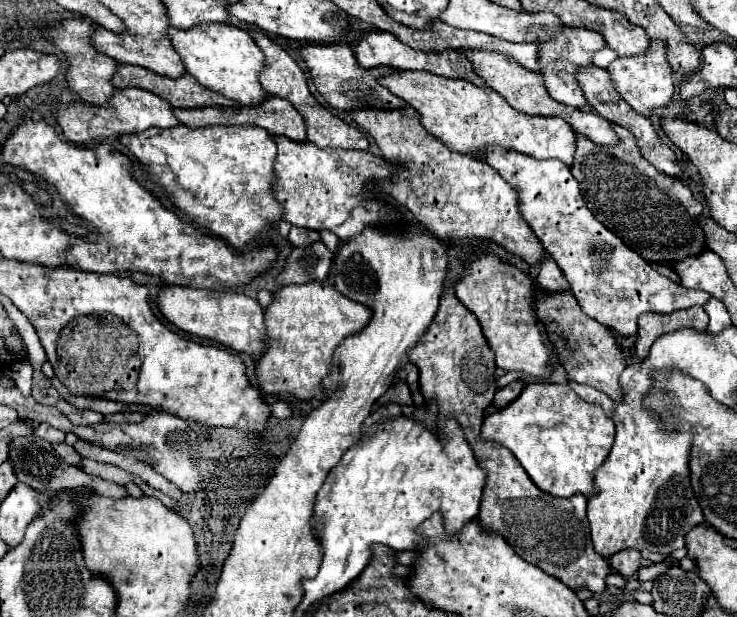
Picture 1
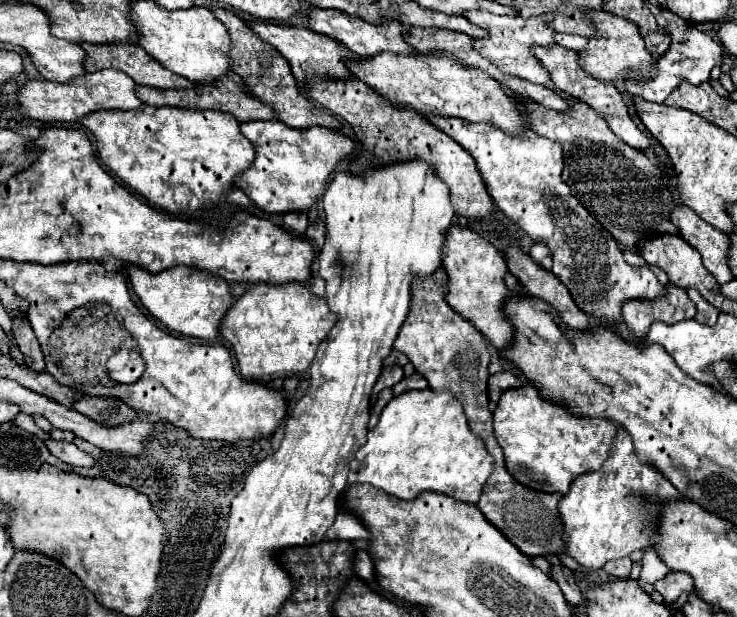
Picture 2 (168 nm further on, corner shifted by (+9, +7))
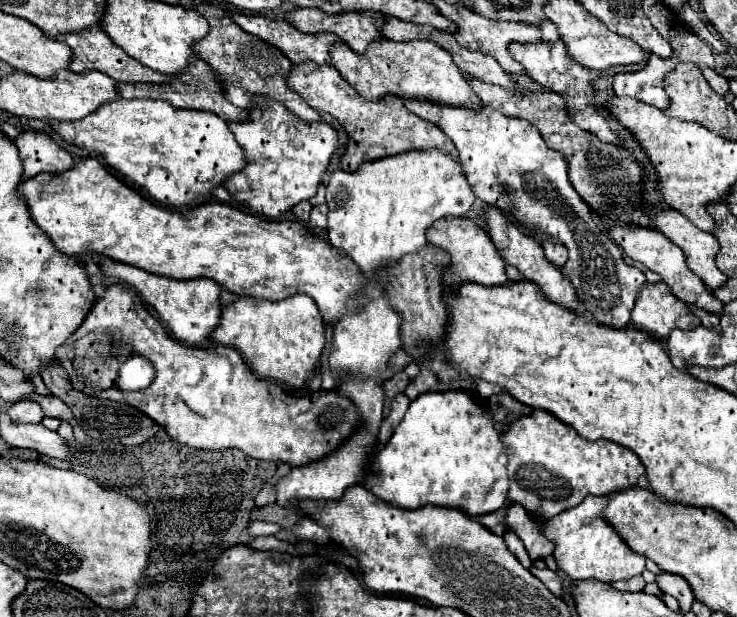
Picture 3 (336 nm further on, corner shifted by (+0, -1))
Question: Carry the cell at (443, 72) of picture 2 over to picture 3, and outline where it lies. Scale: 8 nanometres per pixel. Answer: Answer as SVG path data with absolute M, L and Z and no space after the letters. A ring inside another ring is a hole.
M374 42L364 56L358 56L346 44L334 44L330 48L330 56L332 66L346 78L350 86L358 88L358 94L366 100L384 100L386 96L398 96L410 100L428 100L454 108L484 108L482 100L478 100L476 92L468 84L466 74L462 74L454 64L450 52L442 50L434 42Z

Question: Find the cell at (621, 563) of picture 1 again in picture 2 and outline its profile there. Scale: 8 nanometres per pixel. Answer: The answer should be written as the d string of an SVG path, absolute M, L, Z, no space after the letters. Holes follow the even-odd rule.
M621 558L621 560L611 560L609 564L603 566L603 570L615 578L629 578L632 569L632 561L629 558Z

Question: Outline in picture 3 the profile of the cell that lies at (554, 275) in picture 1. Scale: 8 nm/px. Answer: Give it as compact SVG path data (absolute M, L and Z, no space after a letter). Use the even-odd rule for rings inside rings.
M544 242L542 246L544 246L546 258L548 258L554 266L562 266L562 264L566 262L568 252L566 252L566 248L562 248L562 244L558 244L558 242Z

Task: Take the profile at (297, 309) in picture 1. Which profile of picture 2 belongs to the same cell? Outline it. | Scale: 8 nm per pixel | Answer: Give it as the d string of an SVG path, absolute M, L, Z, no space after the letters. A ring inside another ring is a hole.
M247 284L243 296L221 320L219 334L235 352L239 374L247 380L263 380L269 376L303 376L317 352L317 346L329 334L337 314L329 312L327 300L313 296L313 292L299 284Z

